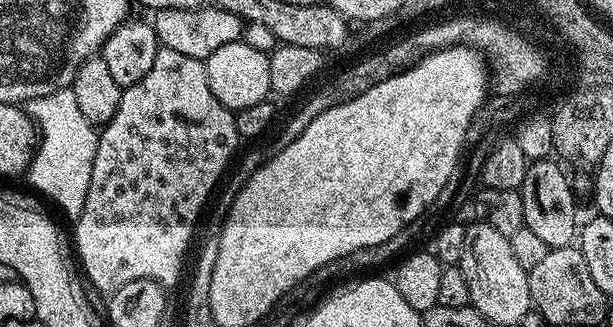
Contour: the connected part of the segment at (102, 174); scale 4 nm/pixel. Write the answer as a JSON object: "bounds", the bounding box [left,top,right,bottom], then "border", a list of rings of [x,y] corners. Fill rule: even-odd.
{"bounds":[73,48,241,292],"border":[[[160,48],[153,68],[137,84],[124,89],[113,120],[98,135],[93,176],[89,176],[89,196],[85,196],[81,216],[73,222],[79,262],[88,280],[104,292],[138,278],[148,278],[171,288],[183,270],[183,257],[191,246],[195,221],[207,197],[216,193],[223,169],[230,167],[236,157],[235,145],[240,145],[241,139],[235,114],[213,96],[204,59]]]}

